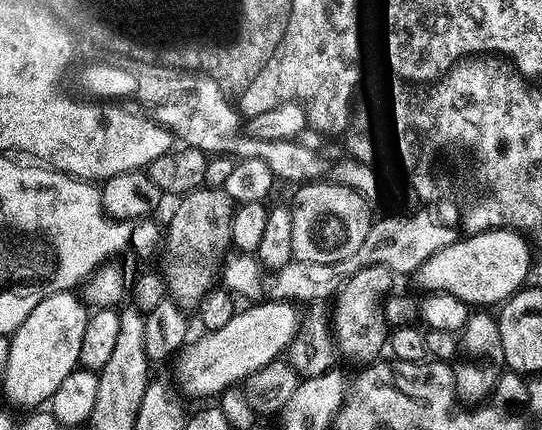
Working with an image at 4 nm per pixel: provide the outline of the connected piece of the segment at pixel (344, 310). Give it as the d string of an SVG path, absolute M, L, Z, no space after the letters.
M368 266L357 271L335 294L336 306L331 306L330 324L336 351L343 360L345 357L353 361L356 367L375 362L389 344L390 326L384 318L384 303L392 289L392 279L394 273L386 266Z

